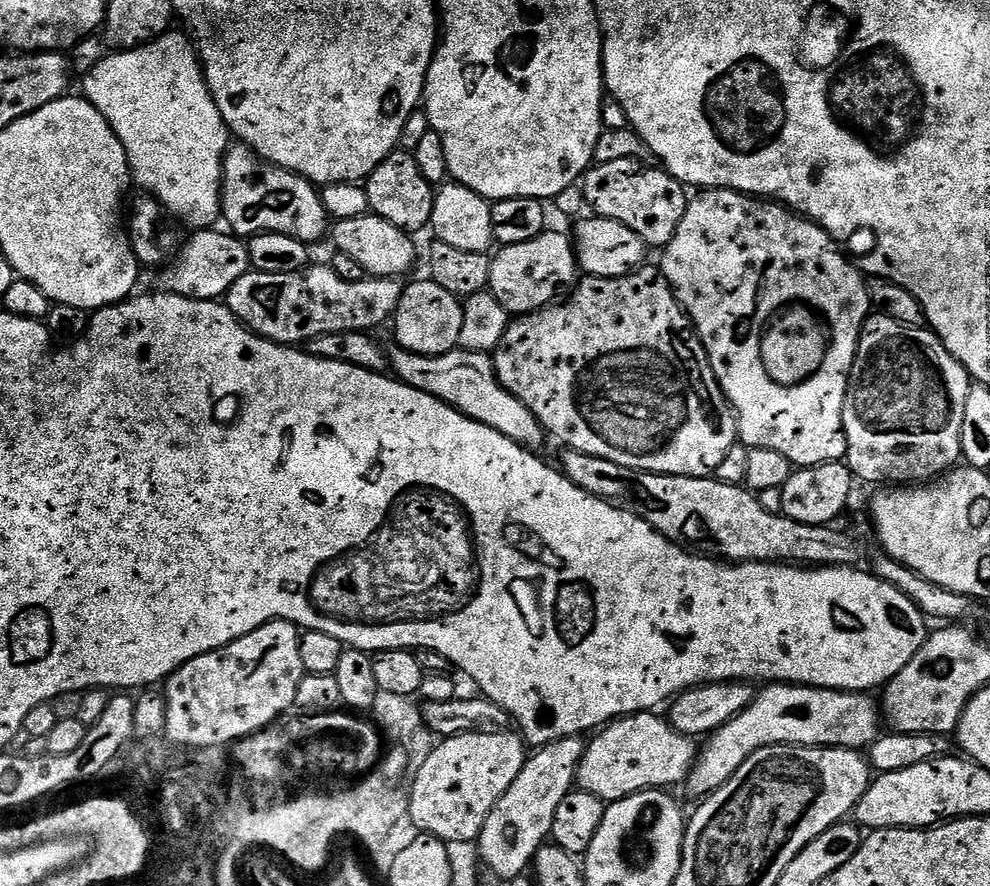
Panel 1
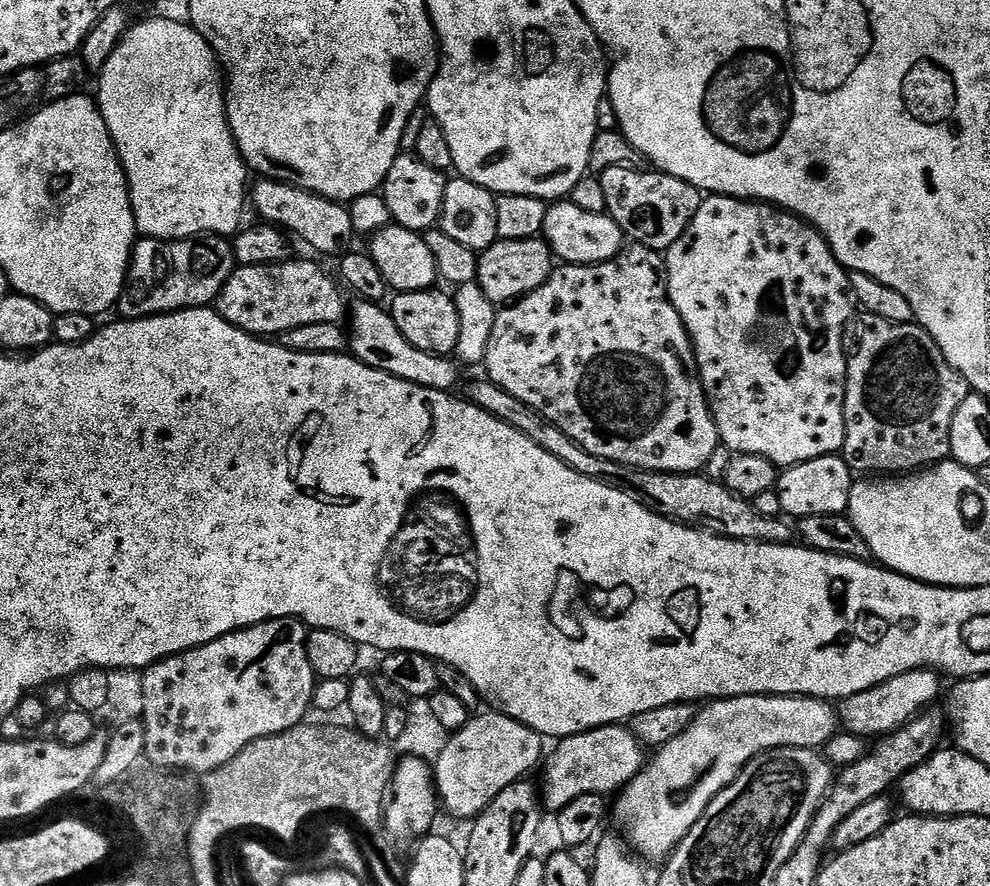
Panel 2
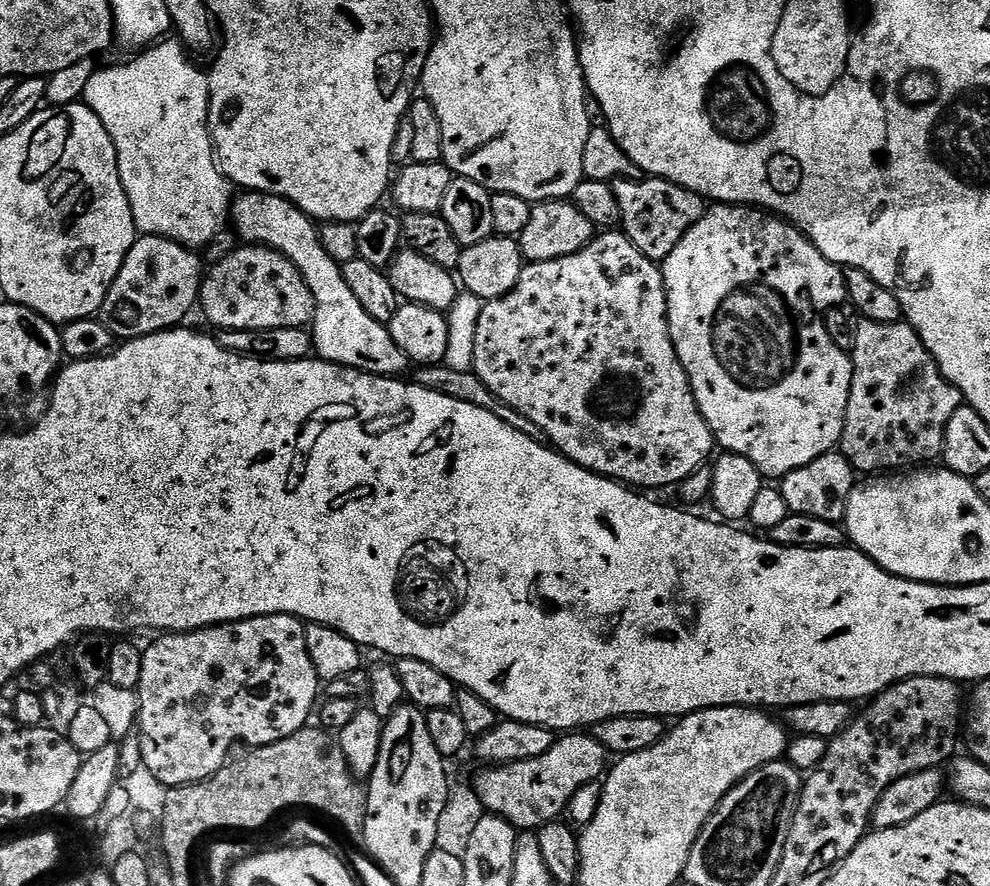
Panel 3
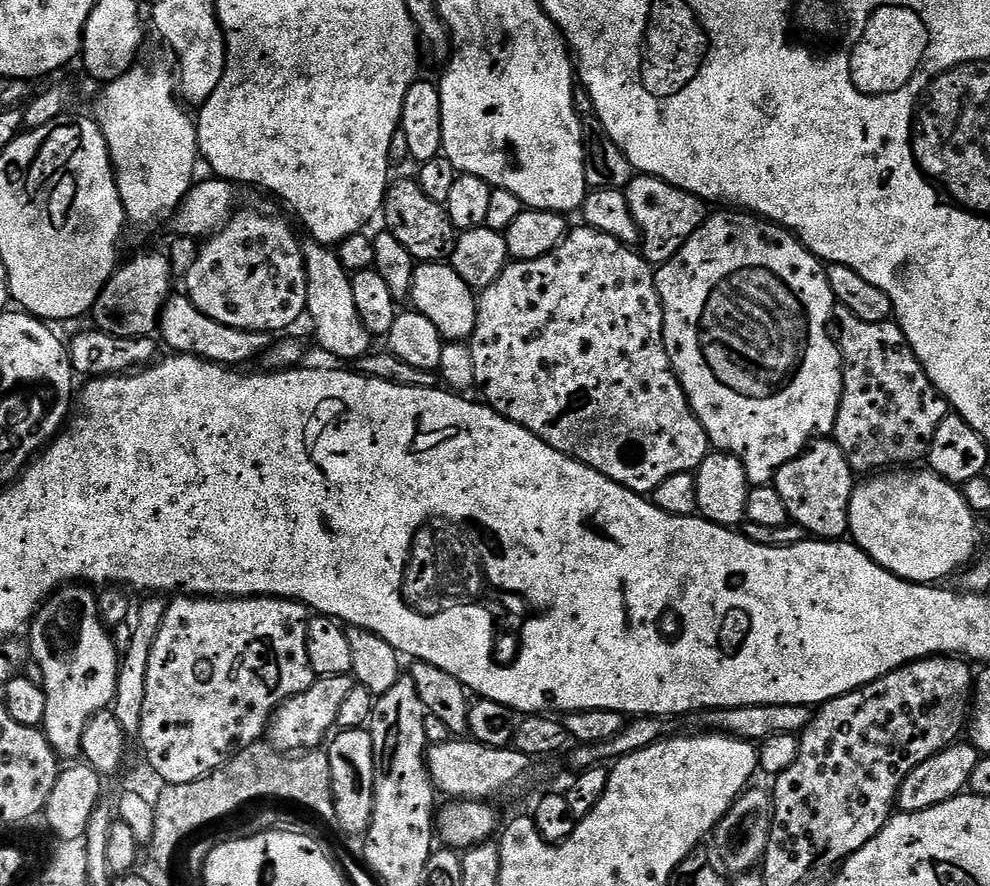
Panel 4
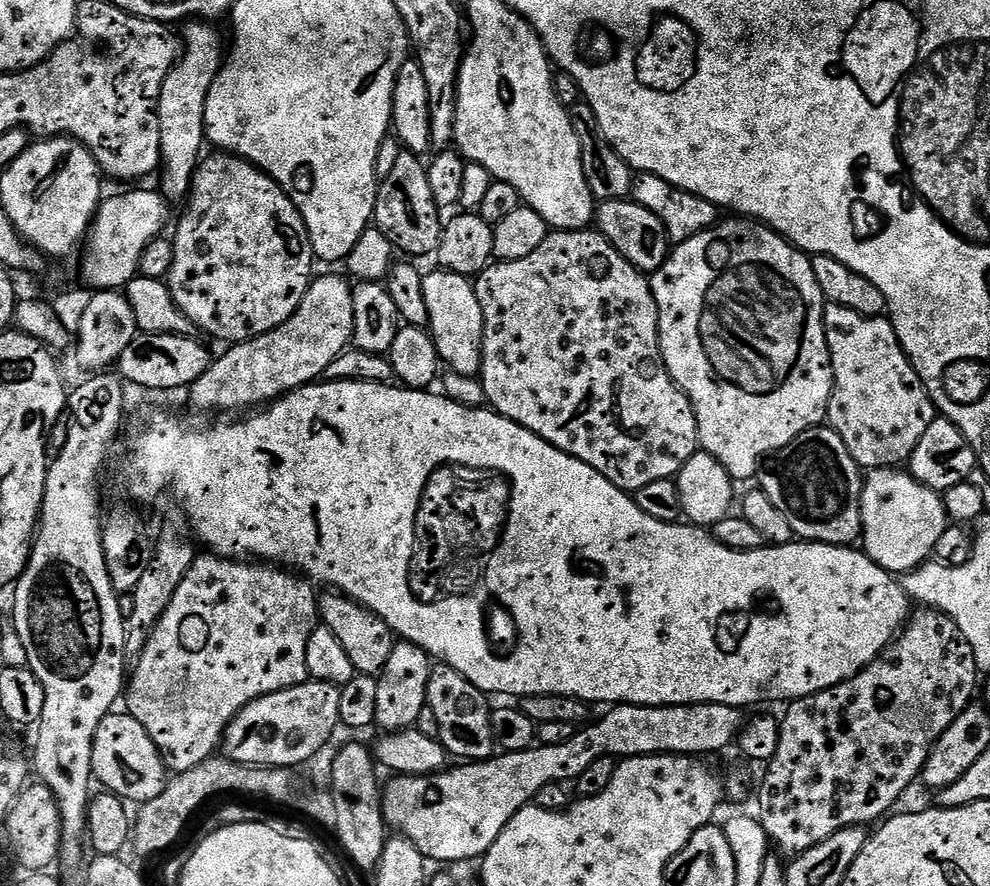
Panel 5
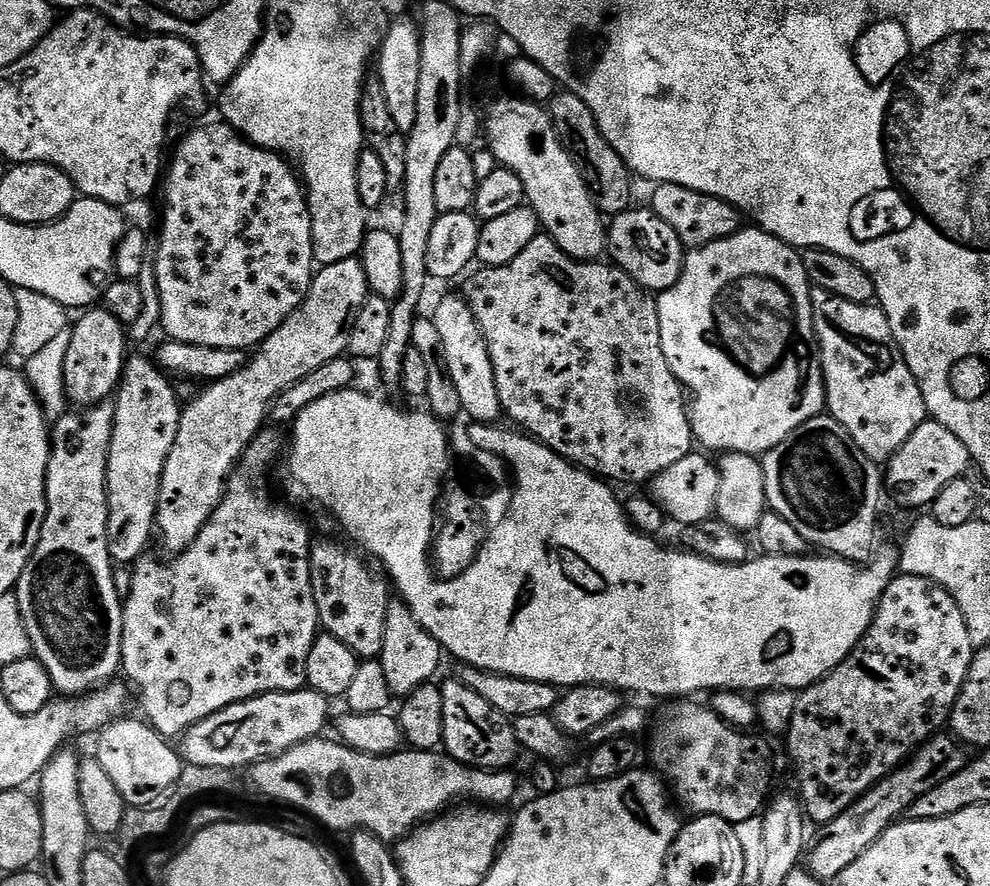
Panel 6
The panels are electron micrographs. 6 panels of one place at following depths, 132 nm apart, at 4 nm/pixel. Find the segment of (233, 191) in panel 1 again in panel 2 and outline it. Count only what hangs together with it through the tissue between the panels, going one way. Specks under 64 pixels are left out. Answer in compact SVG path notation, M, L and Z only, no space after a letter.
M260 178L251 185L250 208L260 215L257 217L263 223L279 226L293 237L296 235L302 243L309 244L324 256L339 258L353 247L354 233L347 207L335 200L327 200L325 196L316 196L293 184L279 184L277 180Z

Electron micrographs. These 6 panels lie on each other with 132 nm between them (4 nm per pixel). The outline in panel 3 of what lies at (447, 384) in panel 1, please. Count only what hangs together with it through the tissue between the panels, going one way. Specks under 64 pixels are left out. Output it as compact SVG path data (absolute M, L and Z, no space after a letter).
M245 191L233 199L230 228L245 245L281 252L298 270L298 274L302 274L316 303L310 331L312 347L319 359L327 360L330 364L340 364L343 368L357 368L372 376L396 378L410 368L408 357L402 354L402 350L398 350L387 327L362 310L358 298L354 298L350 286L346 286L343 267L336 264L330 254L326 254L319 227L301 208L291 204L284 196L276 196L272 192Z

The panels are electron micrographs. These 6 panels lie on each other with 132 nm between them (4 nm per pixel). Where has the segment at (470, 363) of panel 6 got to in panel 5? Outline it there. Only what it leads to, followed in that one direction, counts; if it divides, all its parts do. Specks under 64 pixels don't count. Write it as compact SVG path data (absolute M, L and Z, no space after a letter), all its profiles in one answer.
M447 270L435 271L424 276L422 286L422 294L426 294L428 310L427 331L432 334L432 341L441 361L451 371L463 376L479 377L482 366L484 319L475 283L462 274L454 274Z

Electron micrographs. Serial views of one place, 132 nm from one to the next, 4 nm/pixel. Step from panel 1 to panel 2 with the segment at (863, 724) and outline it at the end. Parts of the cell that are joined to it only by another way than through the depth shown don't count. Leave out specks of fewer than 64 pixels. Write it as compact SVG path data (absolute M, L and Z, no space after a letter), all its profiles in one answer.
M729 696L726 700L713 700L705 703L699 709L694 724L691 724L686 730L682 730L682 734L678 734L678 738L674 738L674 742L666 742L666 746L655 749L656 756L647 761L644 767L640 769L638 775L632 779L624 788L621 788L614 800L614 820L620 823L619 831L622 833L623 839L626 841L629 849L641 861L660 860L667 861L673 850L682 842L682 838L686 838L686 834L690 834L690 830L694 826L694 822L698 822L698 818L702 818L702 814L706 810L706 806L710 806L710 802L720 793L723 788L730 786L738 778L738 774L747 766L751 760L761 756L763 752L770 752L774 748L811 748L813 750L823 749L824 743L830 737L836 735L838 731L838 712L835 707L827 700L813 700L810 696Z

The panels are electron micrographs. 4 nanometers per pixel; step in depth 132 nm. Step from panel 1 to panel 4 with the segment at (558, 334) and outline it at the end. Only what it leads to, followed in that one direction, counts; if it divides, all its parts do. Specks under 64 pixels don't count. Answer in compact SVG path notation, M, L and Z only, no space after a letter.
M587 226L573 227L561 244L550 254L533 260L517 260L507 268L494 283L479 293L476 306L476 329L470 337L476 388L481 392L483 403L493 408L499 416L530 430L542 442L554 450L598 470L606 478L618 482L632 492L651 494L658 482L670 478L670 474L695 472L708 457L710 445L704 427L692 413L686 394L672 370L672 363L664 345L664 311L656 289L656 274L653 265L639 251L610 238L610 234Z

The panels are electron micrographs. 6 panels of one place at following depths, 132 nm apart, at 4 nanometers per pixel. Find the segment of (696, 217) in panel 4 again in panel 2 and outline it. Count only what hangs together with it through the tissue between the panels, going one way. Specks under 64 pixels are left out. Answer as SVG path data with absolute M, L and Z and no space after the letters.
M614 166L610 170L599 173L602 194L606 196L607 215L618 222L629 241L652 248L664 254L690 226L694 214L698 214L702 193L700 189L682 182L682 178L674 178L659 170L640 168L623 168Z

